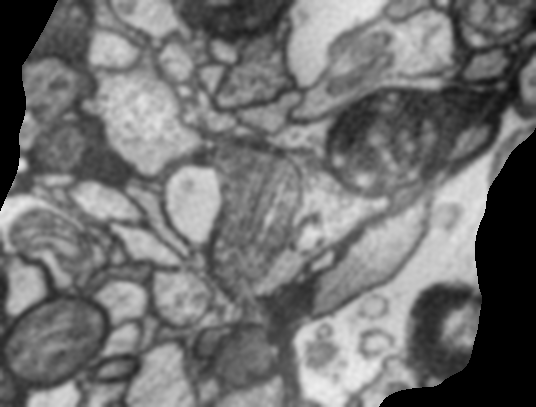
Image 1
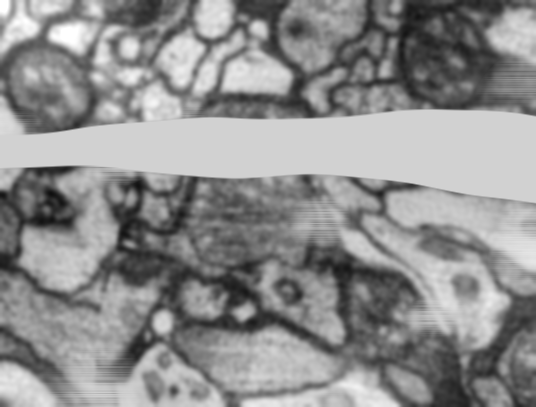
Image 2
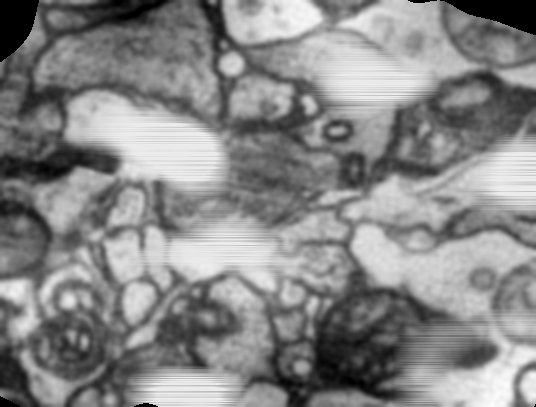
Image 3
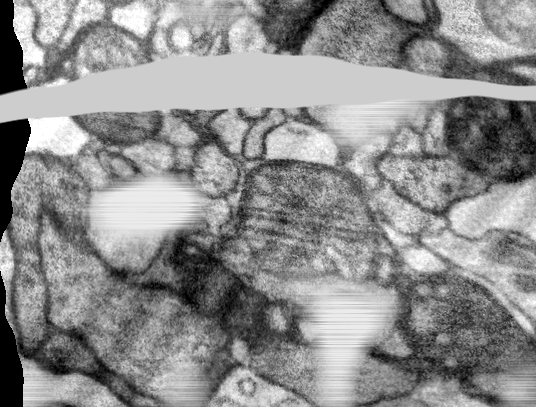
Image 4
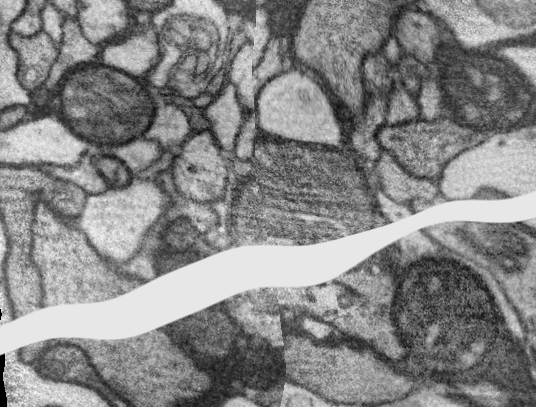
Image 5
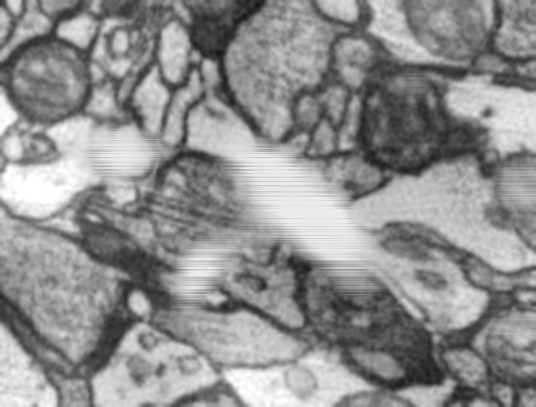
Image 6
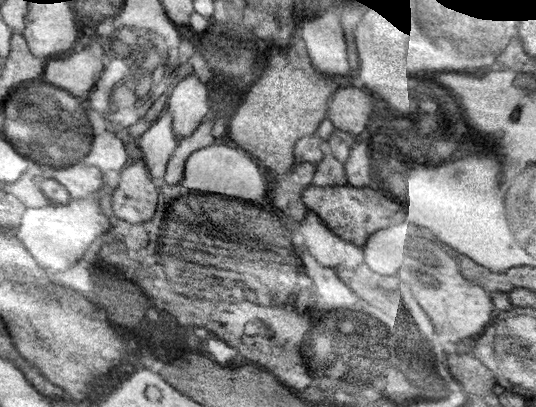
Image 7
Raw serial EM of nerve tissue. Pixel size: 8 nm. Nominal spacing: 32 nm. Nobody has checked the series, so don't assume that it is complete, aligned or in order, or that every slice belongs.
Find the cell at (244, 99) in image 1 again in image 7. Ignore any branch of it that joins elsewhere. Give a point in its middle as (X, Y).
(353, 214)

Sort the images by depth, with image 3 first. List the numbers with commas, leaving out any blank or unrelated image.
3, 2, 6, 4, 7, 5, 1

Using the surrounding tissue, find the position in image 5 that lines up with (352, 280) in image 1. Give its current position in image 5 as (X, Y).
(315, 372)

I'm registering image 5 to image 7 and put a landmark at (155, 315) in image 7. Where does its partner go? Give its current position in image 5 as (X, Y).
(244, 342)

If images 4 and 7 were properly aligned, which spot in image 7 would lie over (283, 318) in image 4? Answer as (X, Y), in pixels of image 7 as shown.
(195, 338)

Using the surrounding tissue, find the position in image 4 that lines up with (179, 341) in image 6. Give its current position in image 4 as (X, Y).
(277, 385)

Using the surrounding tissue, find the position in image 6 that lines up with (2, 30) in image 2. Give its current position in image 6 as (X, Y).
(13, 28)

